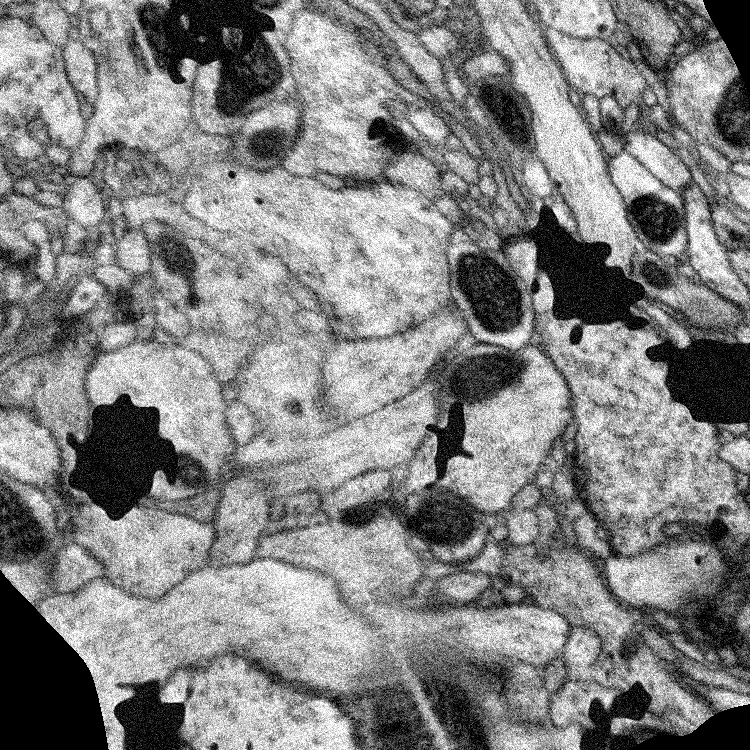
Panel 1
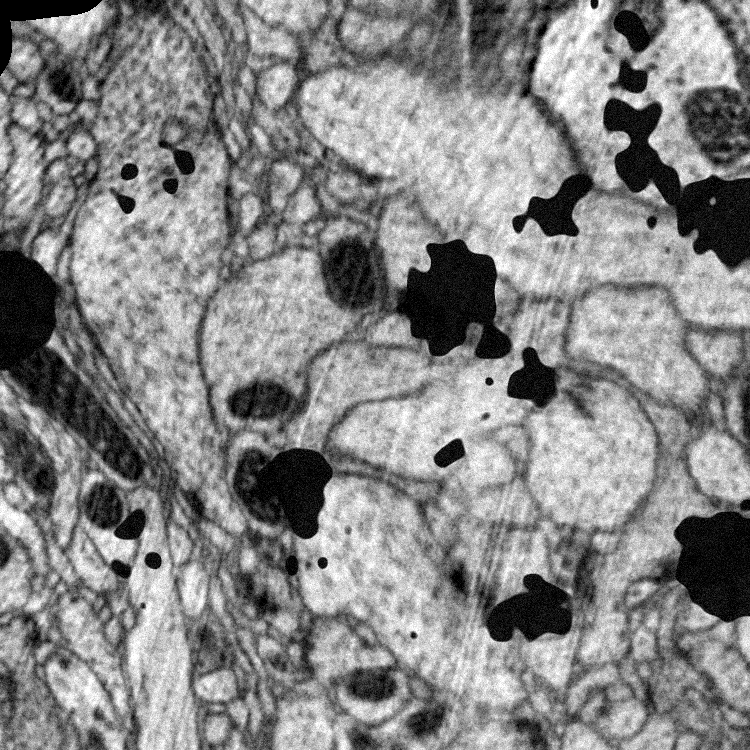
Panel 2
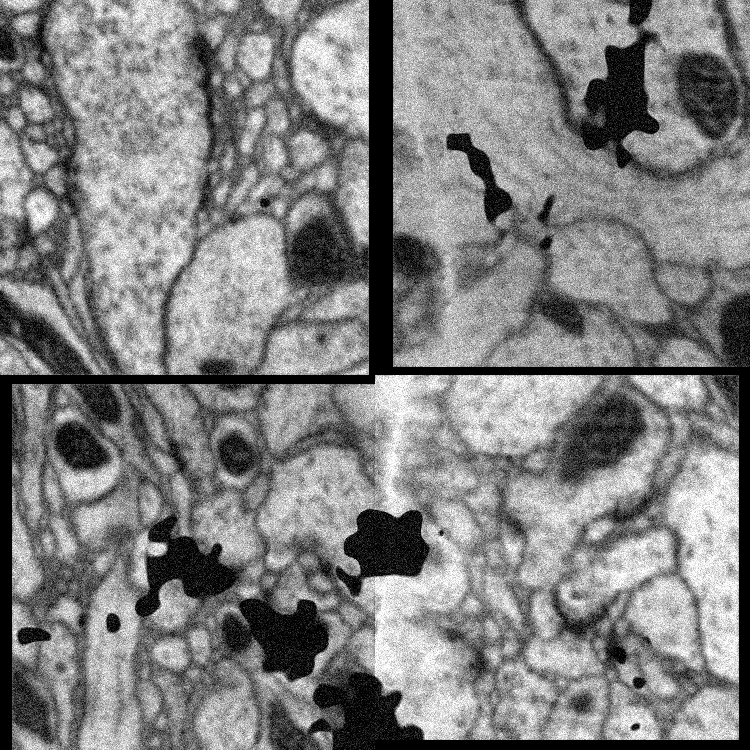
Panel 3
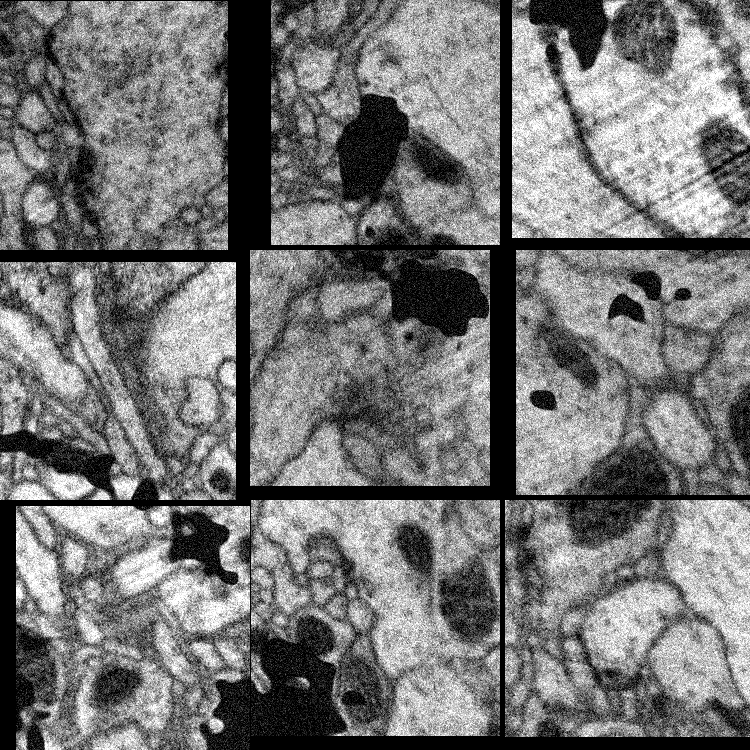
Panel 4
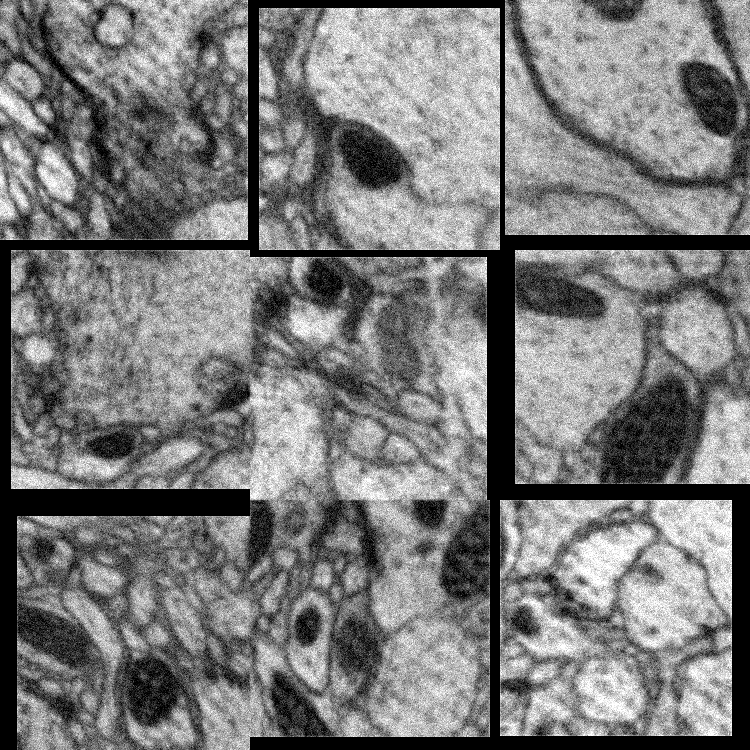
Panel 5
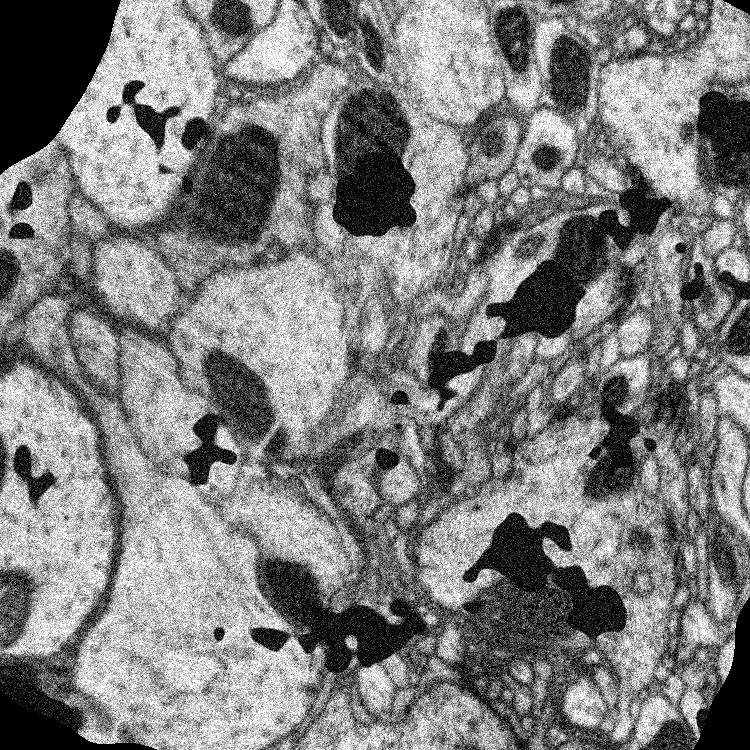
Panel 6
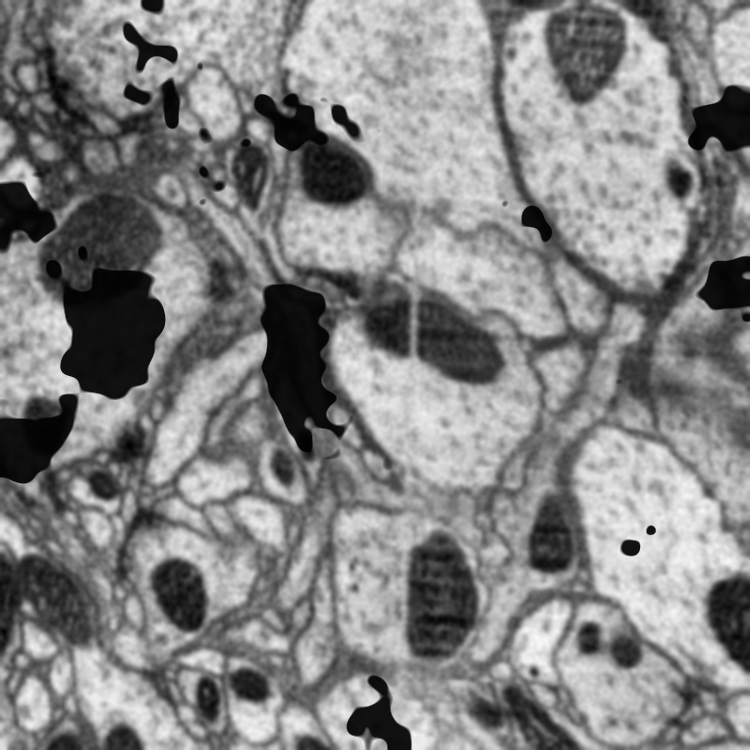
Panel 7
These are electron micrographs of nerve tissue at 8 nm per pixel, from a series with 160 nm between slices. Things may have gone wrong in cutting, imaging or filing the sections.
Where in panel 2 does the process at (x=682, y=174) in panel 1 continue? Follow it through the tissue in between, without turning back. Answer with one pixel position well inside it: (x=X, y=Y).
(x=97, y=578)

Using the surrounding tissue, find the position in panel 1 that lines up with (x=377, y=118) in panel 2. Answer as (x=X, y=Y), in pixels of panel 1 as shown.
(x=488, y=646)

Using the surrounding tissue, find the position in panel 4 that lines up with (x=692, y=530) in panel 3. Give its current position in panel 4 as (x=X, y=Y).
(x=712, y=583)

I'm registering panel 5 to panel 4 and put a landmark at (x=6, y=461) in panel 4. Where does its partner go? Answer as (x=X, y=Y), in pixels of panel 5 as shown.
(x=17, y=451)

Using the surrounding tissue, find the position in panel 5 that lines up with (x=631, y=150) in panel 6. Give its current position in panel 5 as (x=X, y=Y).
(x=248, y=703)

